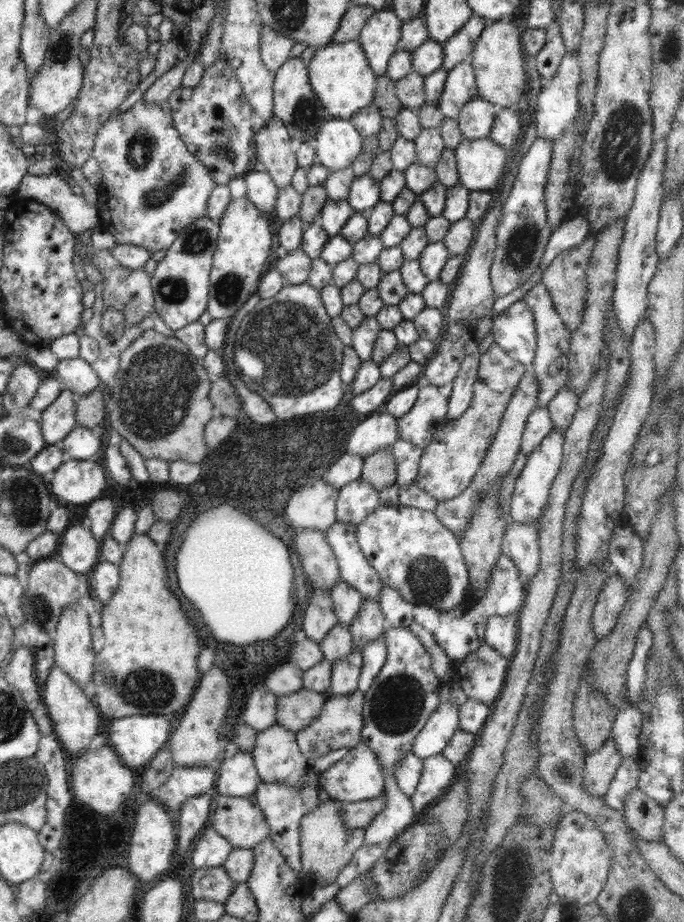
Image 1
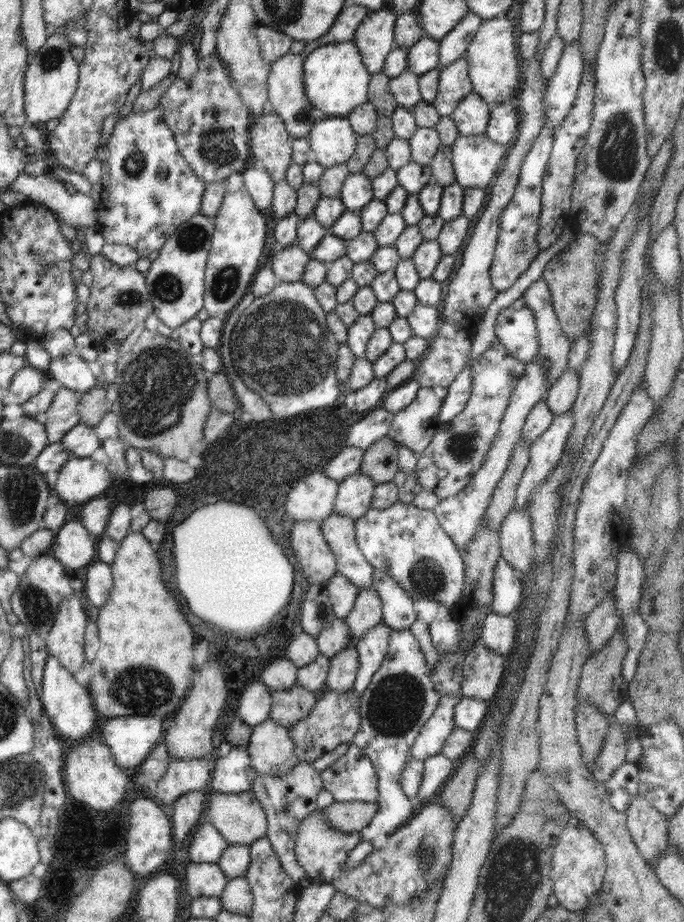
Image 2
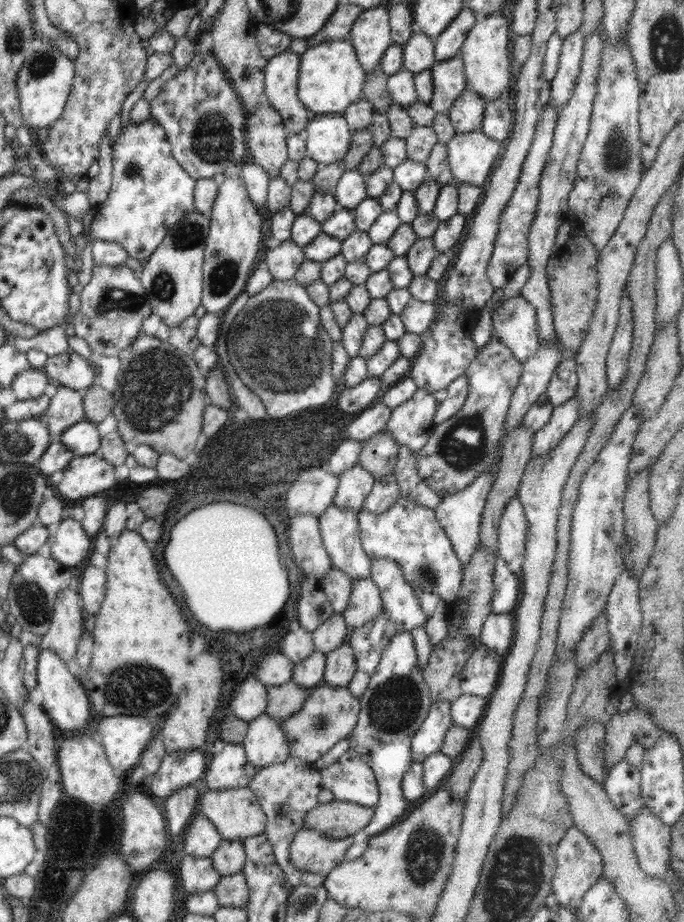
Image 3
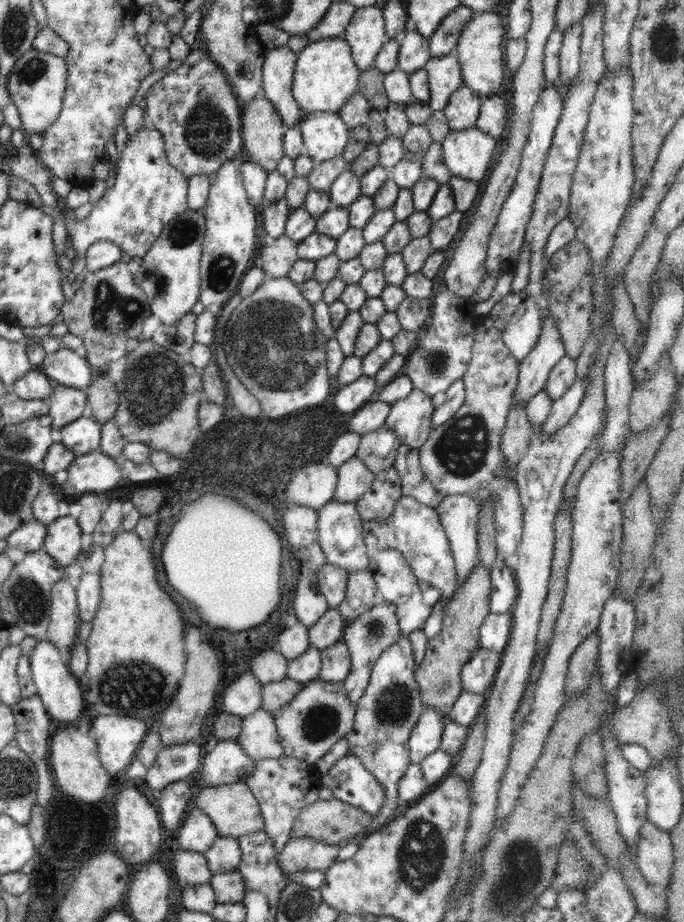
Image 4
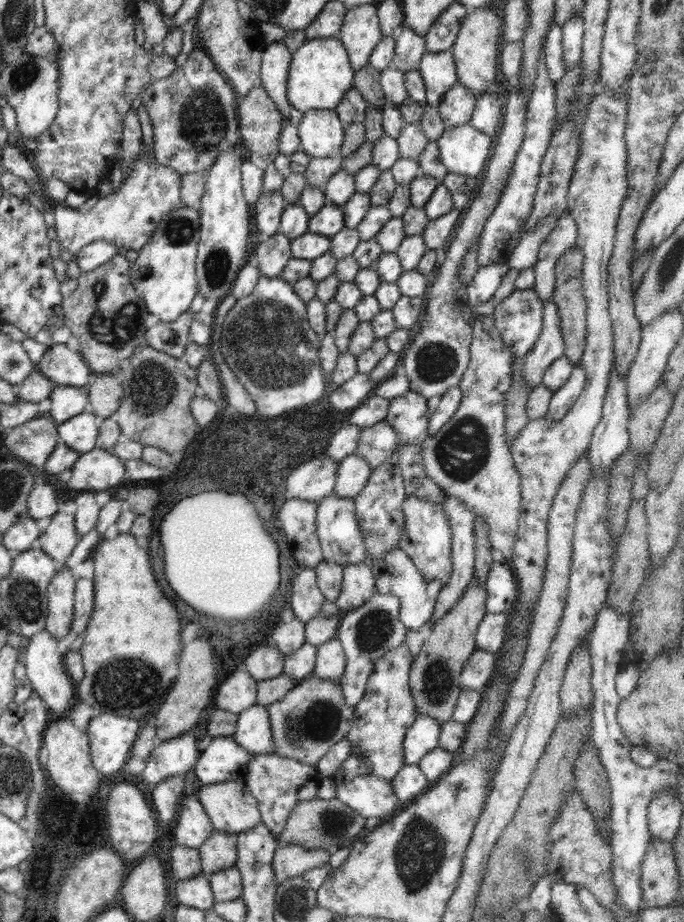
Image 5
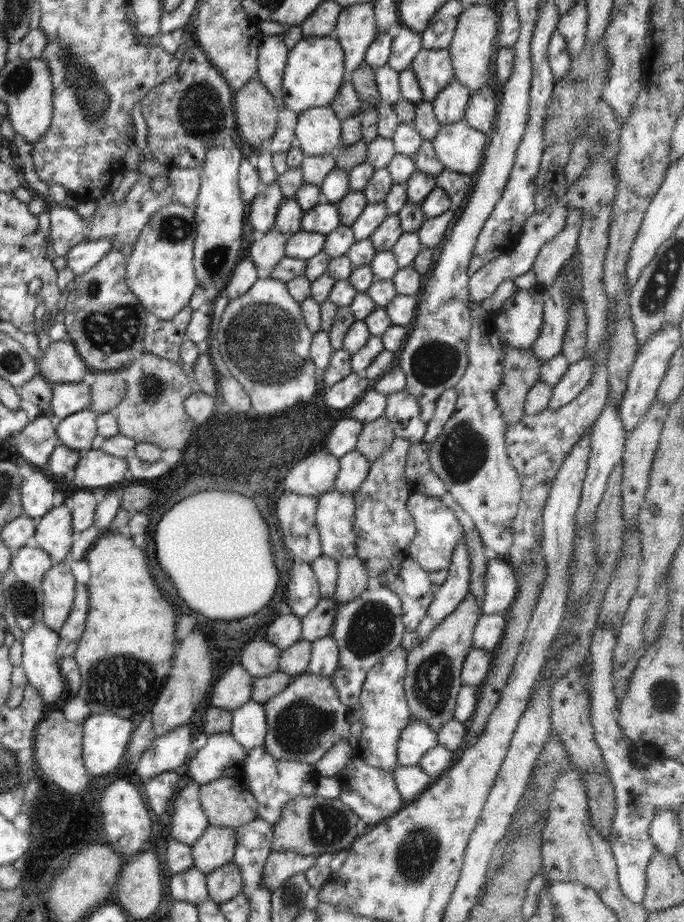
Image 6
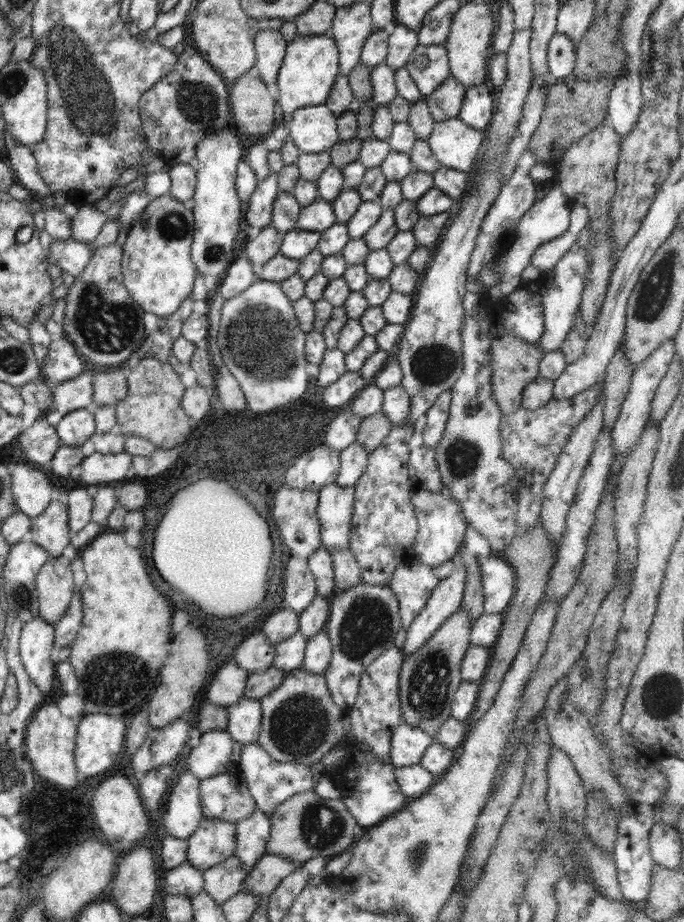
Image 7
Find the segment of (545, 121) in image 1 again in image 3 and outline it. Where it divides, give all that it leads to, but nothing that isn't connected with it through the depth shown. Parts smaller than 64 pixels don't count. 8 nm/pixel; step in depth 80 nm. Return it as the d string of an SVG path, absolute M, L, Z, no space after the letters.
M580 29L563 39L556 76L551 84L551 102L557 113L573 97L583 55L583 34Z

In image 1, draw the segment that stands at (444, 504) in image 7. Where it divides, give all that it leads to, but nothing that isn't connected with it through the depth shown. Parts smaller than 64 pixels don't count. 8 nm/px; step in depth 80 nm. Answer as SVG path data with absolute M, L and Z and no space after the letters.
M396 505L378 507L355 526L361 551L382 582L399 592L410 604L426 604L448 612L469 594L469 572L460 540L444 526L434 511Z

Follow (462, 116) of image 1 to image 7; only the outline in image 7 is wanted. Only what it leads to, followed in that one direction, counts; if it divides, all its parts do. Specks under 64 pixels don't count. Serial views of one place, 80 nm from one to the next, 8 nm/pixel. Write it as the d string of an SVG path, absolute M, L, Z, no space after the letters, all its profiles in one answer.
M450 76L442 81L431 95L423 96L435 121L445 121L458 116L467 87Z

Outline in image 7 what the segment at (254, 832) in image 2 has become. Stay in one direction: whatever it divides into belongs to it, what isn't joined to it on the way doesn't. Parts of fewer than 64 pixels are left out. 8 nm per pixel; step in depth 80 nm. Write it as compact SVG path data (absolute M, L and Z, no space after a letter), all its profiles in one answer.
M241 772L217 774L199 782L201 811L206 818L236 824L257 809Z

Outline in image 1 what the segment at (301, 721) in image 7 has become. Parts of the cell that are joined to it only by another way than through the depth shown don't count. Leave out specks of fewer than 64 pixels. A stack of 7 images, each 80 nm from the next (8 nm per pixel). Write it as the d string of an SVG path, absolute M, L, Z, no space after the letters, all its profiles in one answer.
M356 690L354 694L336 696L328 694L328 700L314 724L306 726L302 732L296 732L297 745L300 753L312 762L330 752L342 748L354 748L361 741L362 728L364 728L364 698L365 693Z

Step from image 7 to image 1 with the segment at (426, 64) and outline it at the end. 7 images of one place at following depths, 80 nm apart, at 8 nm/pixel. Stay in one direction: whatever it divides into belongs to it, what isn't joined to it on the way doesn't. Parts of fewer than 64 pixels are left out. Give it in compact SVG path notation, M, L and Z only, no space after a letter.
M464 61L448 71L444 90L436 105L446 117L456 119L466 102L474 97L479 98L474 69L470 61Z

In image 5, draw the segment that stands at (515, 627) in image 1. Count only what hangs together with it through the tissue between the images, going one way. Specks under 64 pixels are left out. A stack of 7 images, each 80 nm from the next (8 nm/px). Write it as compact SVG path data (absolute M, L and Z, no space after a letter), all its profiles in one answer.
M486 613L475 634L477 648L496 654L506 640L510 622L510 614Z

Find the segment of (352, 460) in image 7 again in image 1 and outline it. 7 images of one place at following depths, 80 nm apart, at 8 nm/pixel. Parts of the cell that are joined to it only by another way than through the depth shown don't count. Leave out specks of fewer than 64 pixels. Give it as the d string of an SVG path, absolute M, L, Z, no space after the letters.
M361 478L342 486L339 488L338 500L336 500L337 521L354 526L360 524L366 516L381 506L379 495L378 491Z

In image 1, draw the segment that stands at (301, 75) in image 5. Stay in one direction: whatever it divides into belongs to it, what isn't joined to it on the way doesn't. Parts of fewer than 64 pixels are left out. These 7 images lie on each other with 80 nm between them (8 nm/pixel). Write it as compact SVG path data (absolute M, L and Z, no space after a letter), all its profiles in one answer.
M359 40L316 48L307 64L310 86L334 119L351 120L365 106L372 105L377 76L368 64Z

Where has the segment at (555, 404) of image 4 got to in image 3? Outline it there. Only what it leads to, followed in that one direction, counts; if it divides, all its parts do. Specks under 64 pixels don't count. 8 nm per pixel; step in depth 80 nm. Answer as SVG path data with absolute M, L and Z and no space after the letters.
M576 395L571 396L564 404L553 407L548 424L534 433L532 457L549 456L562 437L574 426L579 415L579 400Z

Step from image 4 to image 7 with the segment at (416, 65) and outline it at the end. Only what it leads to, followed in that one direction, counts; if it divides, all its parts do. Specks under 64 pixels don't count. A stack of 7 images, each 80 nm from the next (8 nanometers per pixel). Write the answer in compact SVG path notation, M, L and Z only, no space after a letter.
M398 25L391 32L388 39L387 55L385 63L394 70L405 66L419 40L416 31L410 30L403 25Z

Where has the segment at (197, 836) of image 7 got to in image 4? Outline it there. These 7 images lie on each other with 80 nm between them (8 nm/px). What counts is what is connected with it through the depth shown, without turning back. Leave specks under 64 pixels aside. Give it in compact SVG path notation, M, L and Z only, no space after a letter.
M219 835L203 855L206 857L210 872L225 873L237 870L242 853L238 840Z

